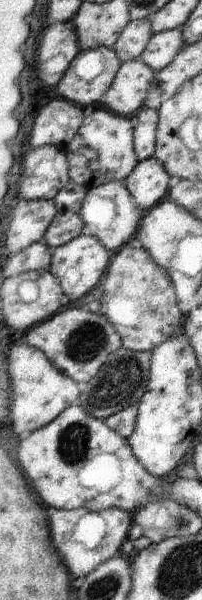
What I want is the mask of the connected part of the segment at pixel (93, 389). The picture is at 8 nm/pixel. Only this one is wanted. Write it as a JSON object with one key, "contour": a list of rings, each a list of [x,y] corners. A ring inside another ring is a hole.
{"contour":[[[123,346],[116,349],[91,381],[78,384],[80,394],[76,405],[81,406],[94,418],[106,420],[113,413],[139,403],[150,378],[151,354],[152,351],[134,352]]]}

